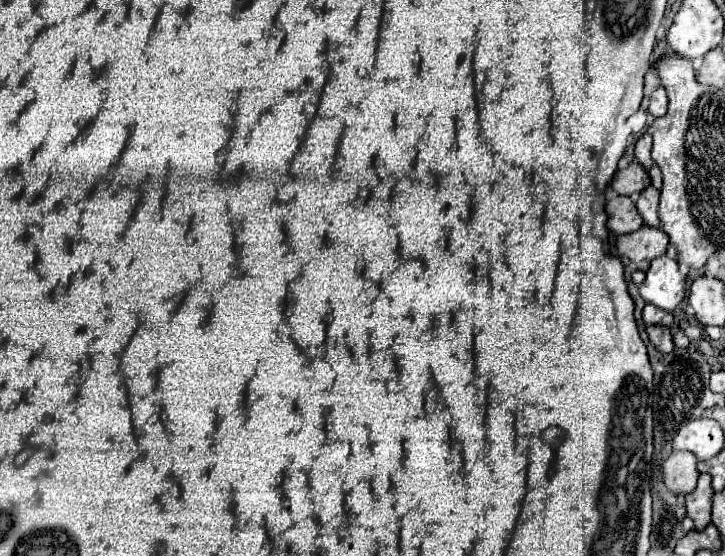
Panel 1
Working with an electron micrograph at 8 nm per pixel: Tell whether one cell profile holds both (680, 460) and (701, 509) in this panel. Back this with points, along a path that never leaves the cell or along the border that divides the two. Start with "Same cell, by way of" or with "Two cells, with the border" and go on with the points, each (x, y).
Two cells, with the border (686, 495), (691, 493), (691, 491), (695, 490), (695, 487), (697, 486), (697, 481), (700, 477), (700, 473)

